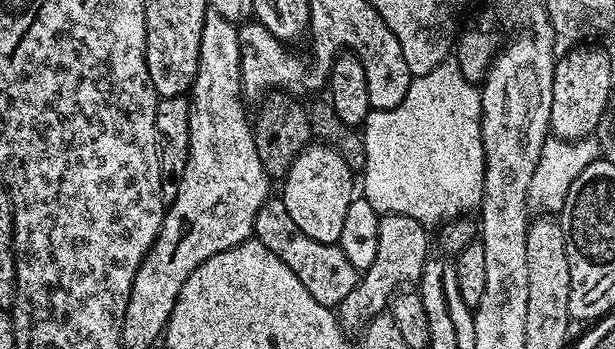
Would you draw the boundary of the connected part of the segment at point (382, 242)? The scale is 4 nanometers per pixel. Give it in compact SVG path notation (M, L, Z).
M385 214L381 217L378 224L378 252L374 252L374 264L370 264L370 268L359 275L350 296L346 296L346 300L342 300L338 307L338 322L345 331L363 331L364 326L370 324L376 314L385 313L386 307L401 288L419 283L422 268L430 257L428 234L426 227L410 216Z

